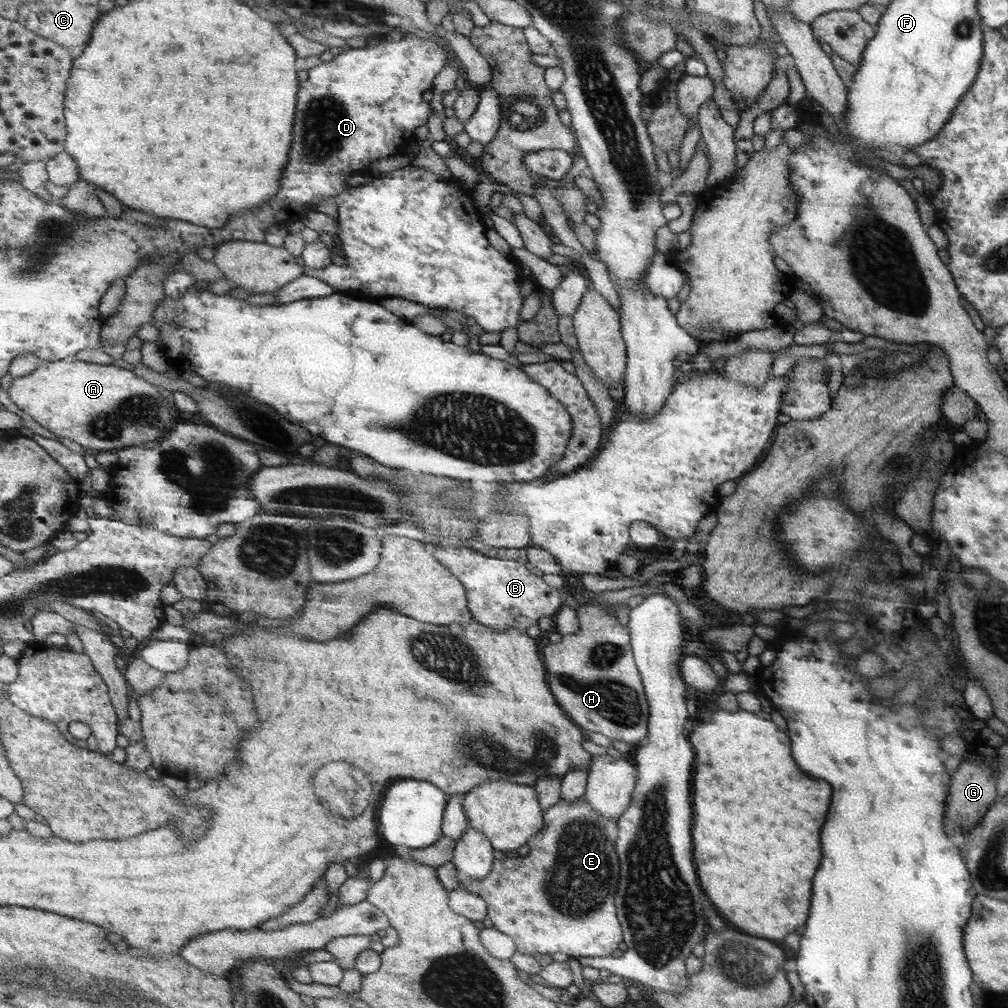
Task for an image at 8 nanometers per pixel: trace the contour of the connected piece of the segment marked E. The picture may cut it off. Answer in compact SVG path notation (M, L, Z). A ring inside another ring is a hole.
M583 796L555 803L544 810L543 817L544 827L528 843L530 853L525 858L496 860L485 880L469 880L465 874L460 874L461 888L481 896L489 904L492 926L510 936L523 954L562 952L575 959L580 956L609 956L617 950L622 931L613 906L617 872L620 872L619 856L615 850L619 829L613 820L595 812ZM555 852L563 854L563 870L555 870Z

